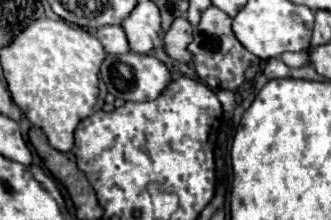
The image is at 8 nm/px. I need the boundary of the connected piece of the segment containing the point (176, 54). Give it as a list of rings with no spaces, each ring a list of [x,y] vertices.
[[[176,18],[170,26],[168,32],[164,32],[162,42],[164,42],[164,52],[178,60],[178,62],[190,62],[190,52],[186,46],[192,40],[192,26],[186,18]]]

